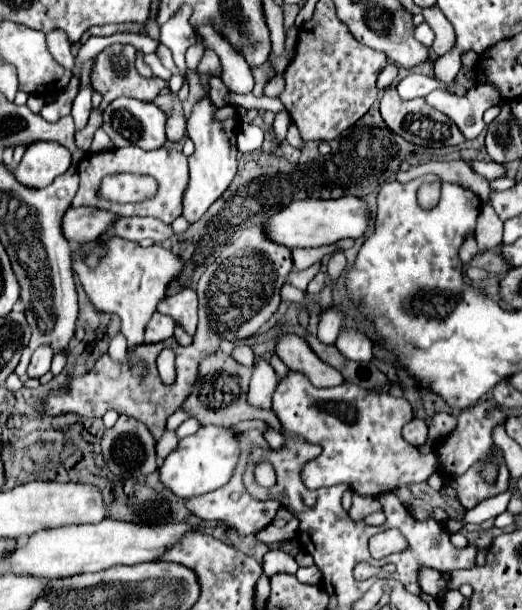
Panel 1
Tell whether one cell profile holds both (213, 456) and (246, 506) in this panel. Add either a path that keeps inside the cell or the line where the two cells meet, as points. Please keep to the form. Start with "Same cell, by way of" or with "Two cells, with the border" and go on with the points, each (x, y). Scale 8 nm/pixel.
Two cells, with the border (186, 500), (198, 495), (211, 493), (228, 483), (235, 471), (240, 453)

